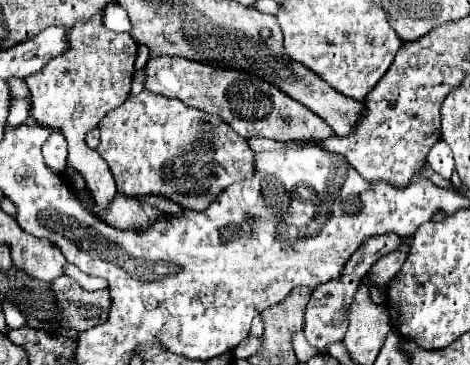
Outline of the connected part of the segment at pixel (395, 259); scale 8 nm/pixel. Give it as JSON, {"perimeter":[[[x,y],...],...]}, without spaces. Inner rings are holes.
{"perimeter":[[[403,239],[401,249],[381,257],[381,261],[377,261],[377,265],[373,265],[373,269],[369,271],[369,281],[371,283],[377,281],[377,285],[387,285],[395,277],[395,273],[401,269],[401,265],[405,263],[407,249],[409,249],[409,241]]]}

